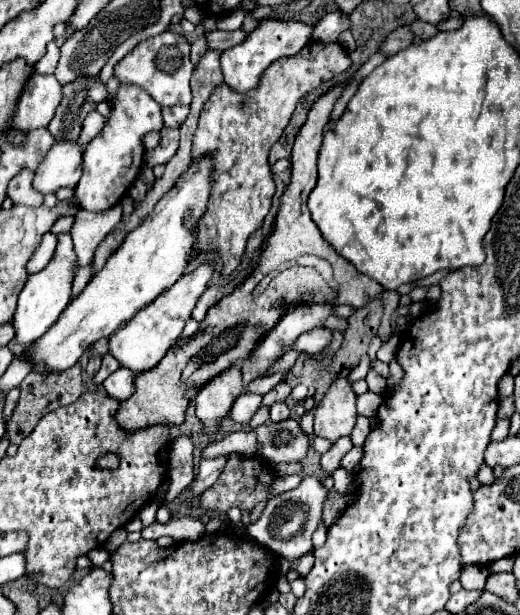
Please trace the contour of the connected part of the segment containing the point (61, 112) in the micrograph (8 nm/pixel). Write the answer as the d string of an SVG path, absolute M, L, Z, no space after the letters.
M98 76L82 80L78 78L66 84L62 92L64 98L48 124L48 132L54 136L54 140L78 140L84 118L96 110L96 104L106 100L108 92L106 86L98 82Z

